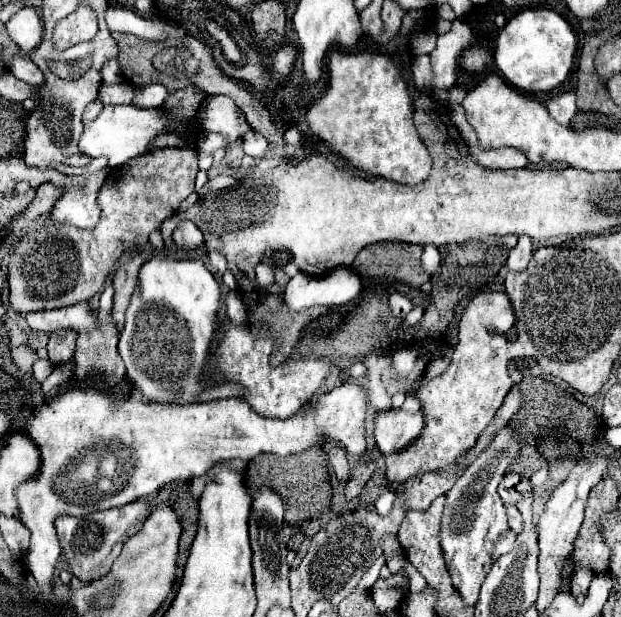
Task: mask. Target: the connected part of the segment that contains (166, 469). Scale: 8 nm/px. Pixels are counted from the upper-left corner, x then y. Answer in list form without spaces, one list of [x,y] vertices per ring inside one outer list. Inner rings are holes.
[[[345,382],[339,388],[323,394],[317,402],[311,402],[309,410],[299,410],[287,420],[263,418],[255,414],[243,398],[225,398],[203,404],[151,404],[141,400],[115,400],[105,392],[85,386],[71,388],[53,400],[45,402],[27,420],[23,434],[33,440],[41,454],[39,472],[23,482],[17,490],[17,502],[21,512],[21,522],[31,530],[31,546],[27,550],[25,562],[29,574],[35,576],[41,588],[51,588],[55,562],[59,558],[59,540],[55,532],[57,516],[87,516],[99,510],[119,508],[139,498],[153,496],[163,484],[173,480],[193,480],[207,474],[215,462],[221,460],[253,460],[257,454],[271,452],[277,456],[287,456],[301,452],[317,442],[337,440],[347,454],[357,462],[365,462],[367,442],[365,442],[365,410],[367,410],[367,390],[357,382]]]

